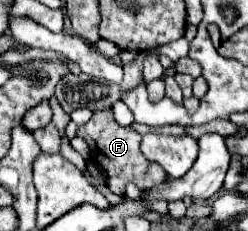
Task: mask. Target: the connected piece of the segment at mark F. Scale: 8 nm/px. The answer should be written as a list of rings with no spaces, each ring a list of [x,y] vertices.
[[[110,109],[94,111],[92,119],[88,123],[80,125],[78,137],[82,137],[90,145],[92,159],[108,173],[108,189],[112,193],[122,195],[128,181],[134,181],[140,189],[146,189],[152,183],[160,183],[162,181],[162,167],[158,163],[154,163],[154,161],[148,161],[140,153],[140,139],[142,139],[142,135],[138,135],[132,127],[118,125],[114,121]]]

